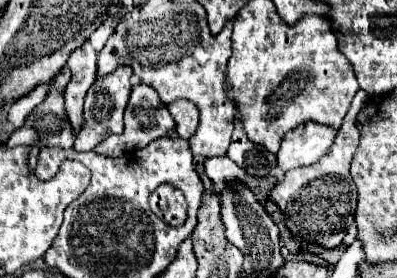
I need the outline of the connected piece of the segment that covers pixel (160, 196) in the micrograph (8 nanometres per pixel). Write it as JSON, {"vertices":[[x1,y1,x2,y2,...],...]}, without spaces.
{"vertices":[[160,185,150,195,150,209,168,225,182,225,186,221,186,207,182,191,172,185]]}

